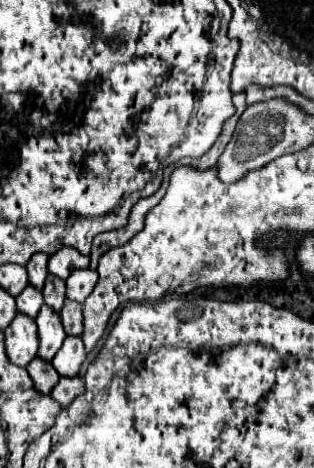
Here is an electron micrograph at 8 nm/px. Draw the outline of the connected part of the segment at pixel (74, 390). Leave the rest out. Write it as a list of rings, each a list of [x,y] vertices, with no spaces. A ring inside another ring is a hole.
[[[75,375],[75,377],[61,377],[59,383],[53,387],[51,395],[55,401],[59,401],[61,407],[65,407],[65,403],[69,403],[69,399],[81,395],[81,391],[85,391],[85,383],[79,375]]]

